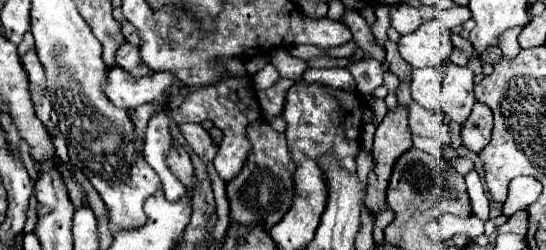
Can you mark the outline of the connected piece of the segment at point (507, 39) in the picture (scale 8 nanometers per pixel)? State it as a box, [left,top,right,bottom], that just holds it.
[498,26,523,57]

